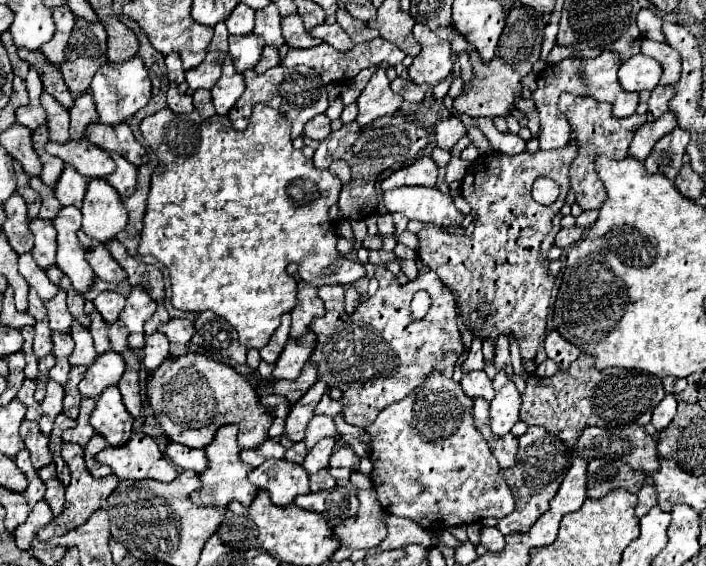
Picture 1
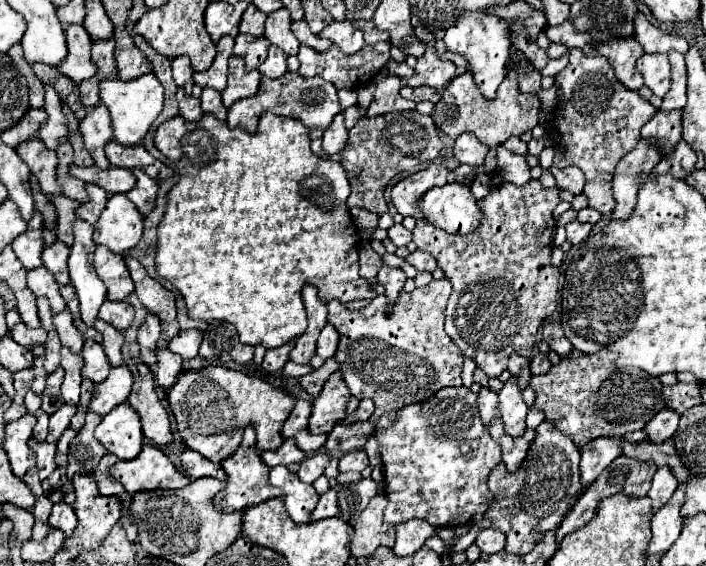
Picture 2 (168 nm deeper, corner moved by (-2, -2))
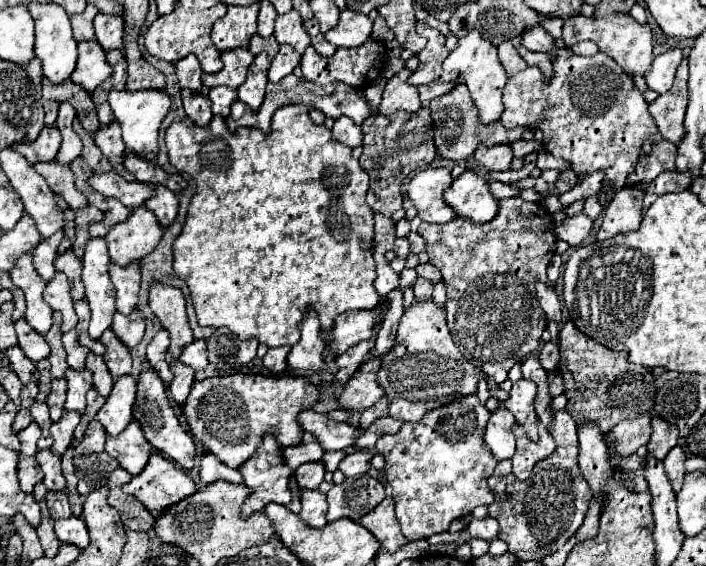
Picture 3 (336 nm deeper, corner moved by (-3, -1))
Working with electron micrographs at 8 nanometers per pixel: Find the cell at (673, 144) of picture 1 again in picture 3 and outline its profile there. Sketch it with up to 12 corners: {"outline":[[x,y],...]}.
{"outline":[[662,173],[644,195],[644,211],[664,193],[690,187],[688,173]]}

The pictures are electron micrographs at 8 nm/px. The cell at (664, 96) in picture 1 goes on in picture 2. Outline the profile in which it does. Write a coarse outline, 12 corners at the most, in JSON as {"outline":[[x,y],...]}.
{"outline":[[657,110],[641,136],[659,138],[663,152],[681,138],[681,110]]}

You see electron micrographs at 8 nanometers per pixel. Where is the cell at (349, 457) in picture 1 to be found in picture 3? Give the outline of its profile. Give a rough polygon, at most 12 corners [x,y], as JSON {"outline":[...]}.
{"outline":[[354,451],[338,469],[346,477],[364,475],[370,469],[372,451]]}

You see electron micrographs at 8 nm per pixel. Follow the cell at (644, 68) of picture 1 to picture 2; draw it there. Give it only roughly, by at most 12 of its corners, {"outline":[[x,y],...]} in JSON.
{"outline":[[643,54],[635,70],[663,98],[669,90],[667,54]]}

